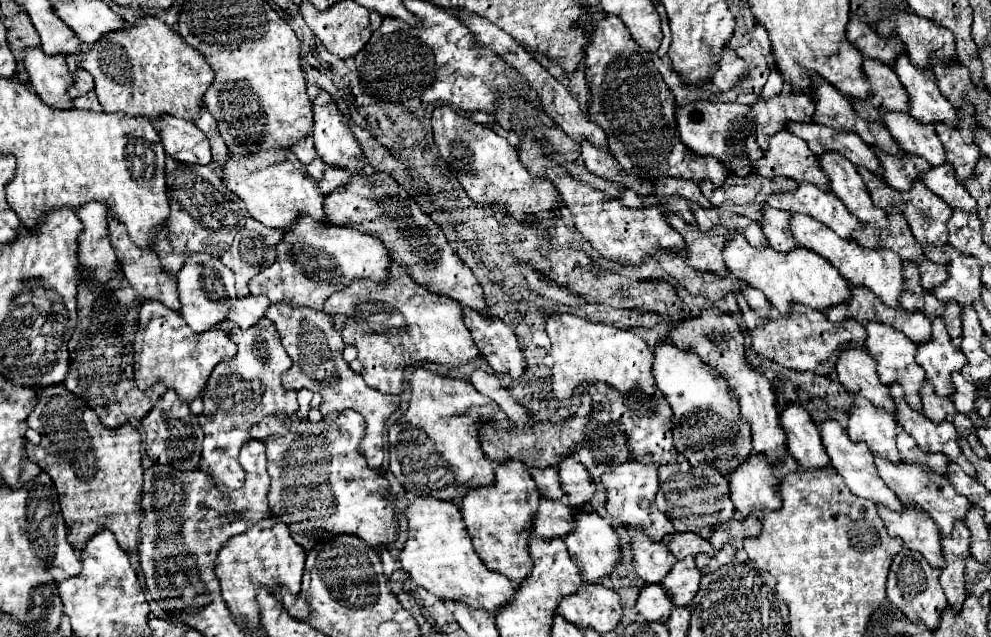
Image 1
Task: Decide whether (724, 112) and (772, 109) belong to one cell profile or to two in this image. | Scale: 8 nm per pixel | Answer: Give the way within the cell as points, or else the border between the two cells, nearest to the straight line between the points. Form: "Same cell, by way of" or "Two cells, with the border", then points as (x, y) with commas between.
Two cells, with the border (750, 106), (748, 117), (750, 119), (753, 119), (753, 122), (755, 124), (756, 141), (758, 142), (758, 145), (763, 150), (766, 151)

